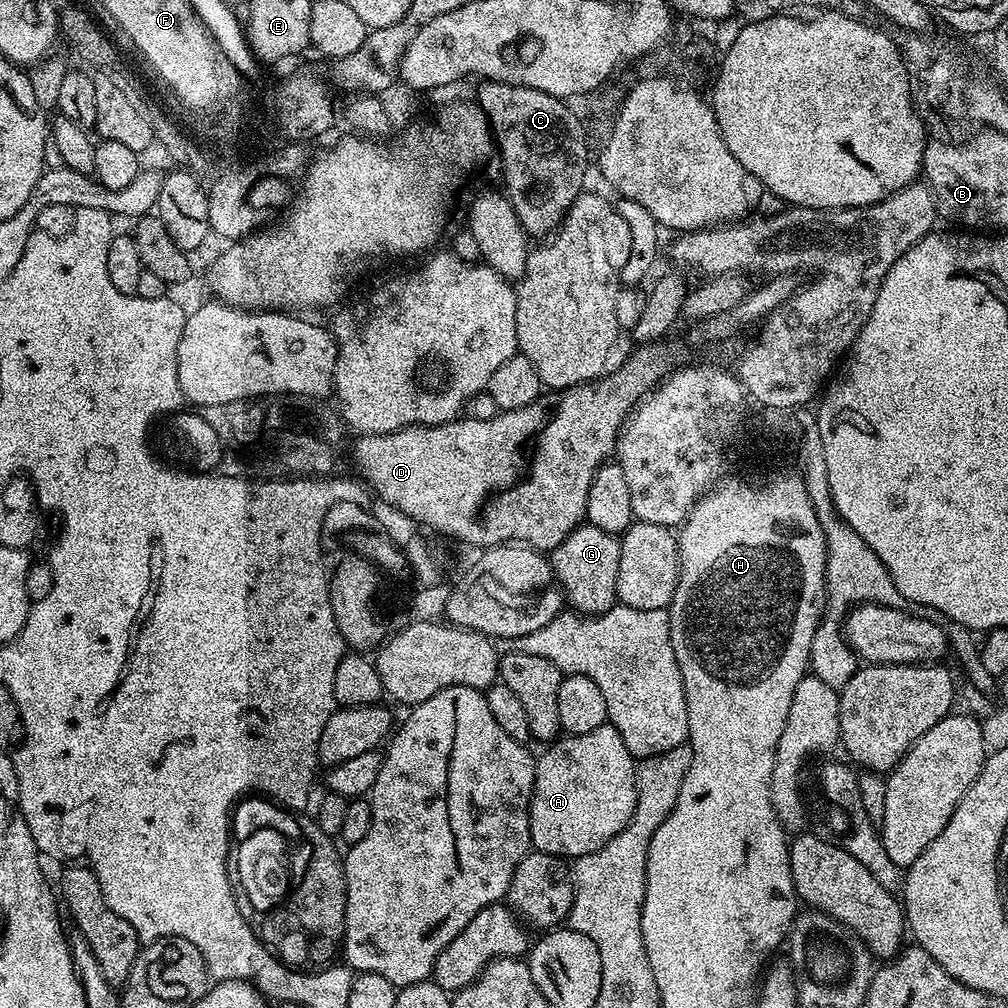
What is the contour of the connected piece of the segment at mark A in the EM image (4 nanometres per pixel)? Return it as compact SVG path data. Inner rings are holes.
M611 722L590 730L590 734L565 735L549 743L536 762L532 801L528 803L528 821L532 848L561 858L585 856L610 842L630 822L636 809L637 761L626 750L622 734Z

